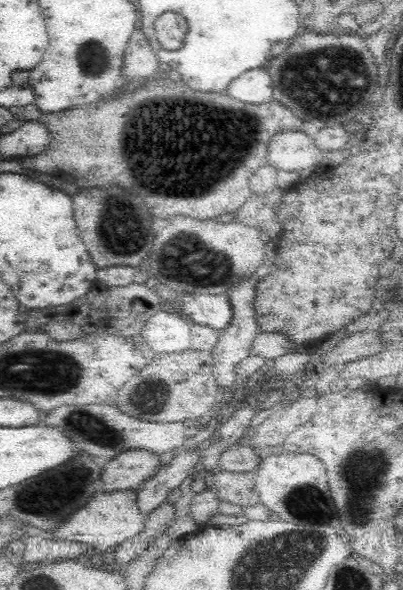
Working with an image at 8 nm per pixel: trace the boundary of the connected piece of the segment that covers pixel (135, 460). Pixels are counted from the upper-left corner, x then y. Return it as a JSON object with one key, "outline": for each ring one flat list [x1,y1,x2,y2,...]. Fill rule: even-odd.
{"outline":[[126,450,105,466,101,490,104,493,124,490,138,492,141,484,162,467,160,456,148,450]]}

